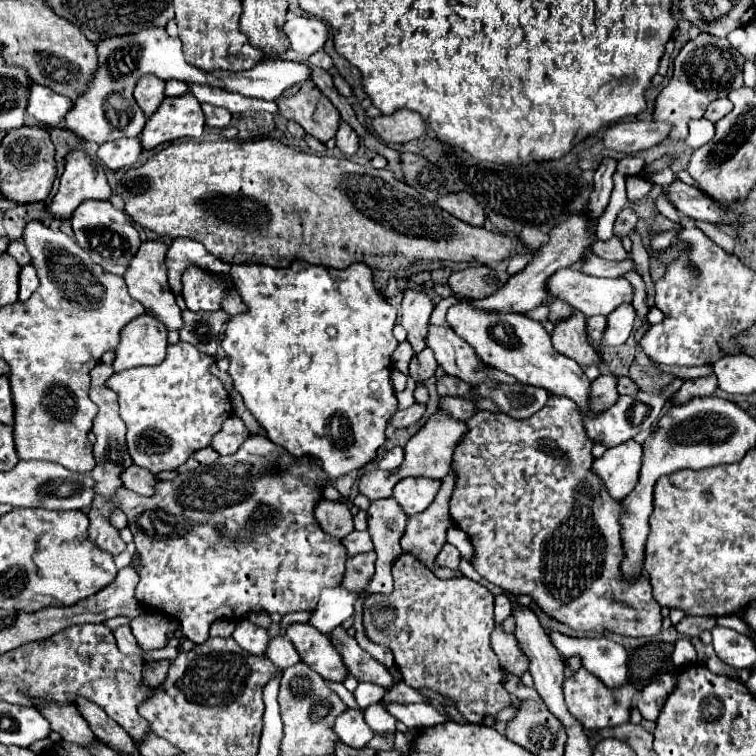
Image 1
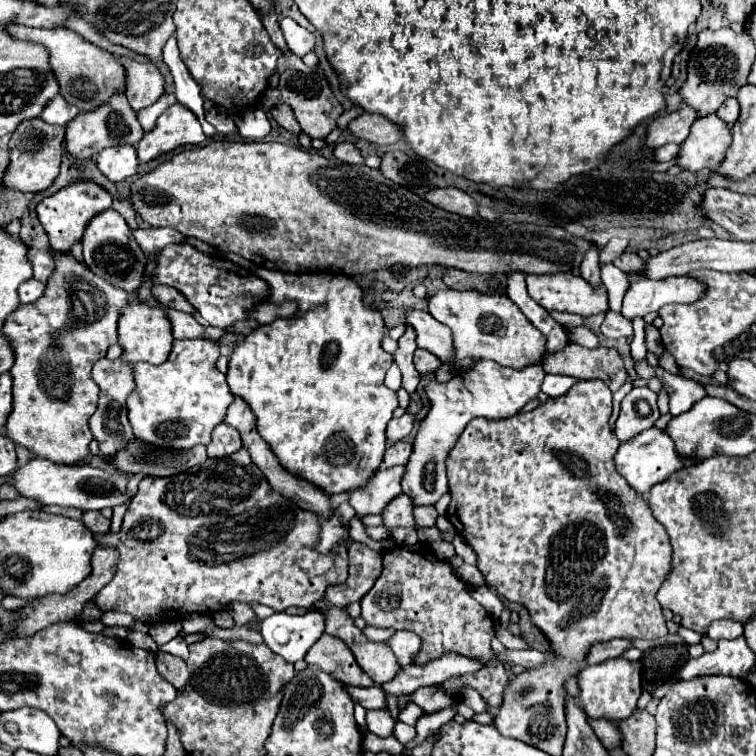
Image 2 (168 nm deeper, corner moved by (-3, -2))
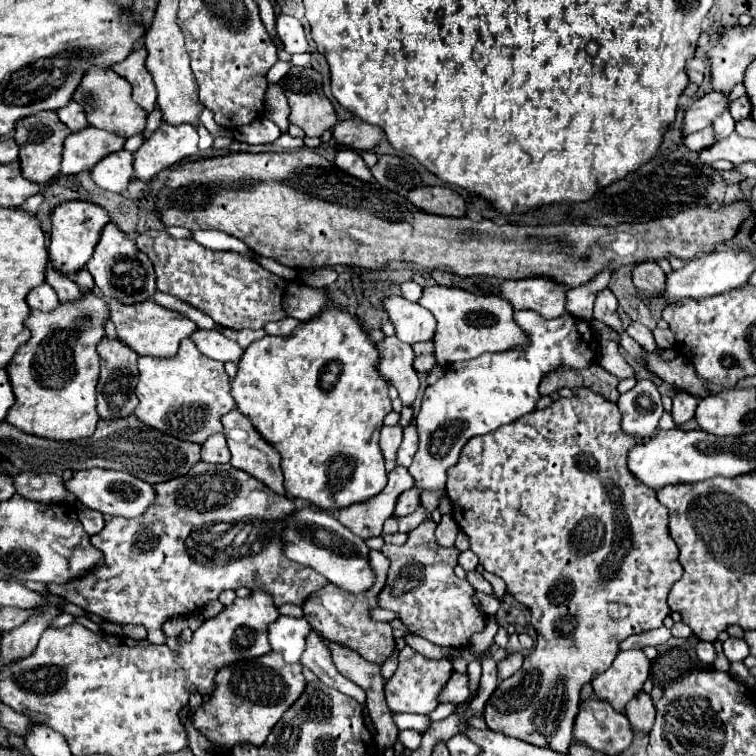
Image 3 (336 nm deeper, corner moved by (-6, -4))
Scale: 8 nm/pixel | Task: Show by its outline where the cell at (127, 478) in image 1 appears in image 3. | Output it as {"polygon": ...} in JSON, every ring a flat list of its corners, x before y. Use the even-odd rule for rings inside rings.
{"polygon":[[86,290,76,302,60,302,60,306,50,312,30,310,24,324,32,336,20,348,20,352,16,352,12,364,8,364,6,368,16,396,16,404,8,410,6,422,10,422,12,426,26,434,58,442,76,442,80,438,92,436,98,424,96,384,100,378,100,356,96,352,96,346,106,336,104,324,108,320,110,320,108,302,100,298,94,290]]}

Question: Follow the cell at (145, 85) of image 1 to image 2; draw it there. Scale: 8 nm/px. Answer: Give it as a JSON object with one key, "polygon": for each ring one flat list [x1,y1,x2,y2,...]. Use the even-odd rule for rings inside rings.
{"polygon":[[121,56,119,62,127,70,127,100,131,108,137,112,155,104,163,94,163,76,159,74,157,66,149,62,137,62,131,58]]}

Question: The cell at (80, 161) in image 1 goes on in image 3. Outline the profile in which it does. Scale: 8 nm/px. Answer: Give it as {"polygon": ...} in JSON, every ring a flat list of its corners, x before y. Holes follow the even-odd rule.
{"polygon":[[70,200,70,202,58,204,52,210,50,220,52,220,52,232,50,232,48,254,50,254,52,266,64,274,74,274,86,266,100,238,100,230,110,222,108,212,102,206,94,202,84,202,84,200]]}

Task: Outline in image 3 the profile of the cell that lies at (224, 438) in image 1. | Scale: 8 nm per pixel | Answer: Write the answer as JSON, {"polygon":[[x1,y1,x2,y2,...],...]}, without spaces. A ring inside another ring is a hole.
{"polygon":[[214,434,202,444,202,460,210,462,210,464,230,462,230,450,226,446,224,434]]}

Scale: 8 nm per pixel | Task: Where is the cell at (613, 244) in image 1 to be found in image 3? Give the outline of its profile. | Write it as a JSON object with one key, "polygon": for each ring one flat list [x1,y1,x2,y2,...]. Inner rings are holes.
{"polygon":[[642,262,634,266,632,282,640,292,656,296,664,288,664,272,656,262]]}

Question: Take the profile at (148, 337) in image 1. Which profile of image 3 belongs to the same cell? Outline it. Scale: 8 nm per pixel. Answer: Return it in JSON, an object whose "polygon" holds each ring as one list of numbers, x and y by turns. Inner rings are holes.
{"polygon":[[108,300,110,312,112,312,112,322,116,326,118,338,122,344,132,348,140,356,156,356,156,358,172,358,176,356,178,344,182,338,188,338,198,326,188,320,186,316,166,310,152,300,148,302,138,302,138,304,120,304,116,300]]}

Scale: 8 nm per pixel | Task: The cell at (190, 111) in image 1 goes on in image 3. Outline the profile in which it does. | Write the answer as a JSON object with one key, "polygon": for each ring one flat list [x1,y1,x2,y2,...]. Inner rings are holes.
{"polygon":[[162,122,160,128,134,152,134,172,148,182,160,170,174,162,198,154,198,132,192,124,172,126]]}

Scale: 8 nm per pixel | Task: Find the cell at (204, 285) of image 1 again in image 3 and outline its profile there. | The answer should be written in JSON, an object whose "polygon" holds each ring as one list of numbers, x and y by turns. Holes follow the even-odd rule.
{"polygon":[[146,230,136,238,138,248,152,260,156,272,156,286,160,292,172,294,182,298,184,302,196,306,198,310,206,312,216,324,232,330,258,330,270,320,282,320,286,314,282,310,282,294,286,288,286,280,274,276,272,272,264,270,254,258,244,258,234,252,214,252,200,246,196,240,172,240,164,230]]}

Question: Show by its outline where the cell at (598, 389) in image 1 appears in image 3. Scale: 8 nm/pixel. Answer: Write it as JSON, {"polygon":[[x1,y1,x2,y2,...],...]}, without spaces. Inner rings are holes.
{"polygon":[[576,388,572,398,558,398,544,410,534,410,520,420,498,428,496,432,474,436,466,442,462,448,460,460,454,468,448,472,448,484,446,494,452,502,452,518,460,526,460,530,470,538,470,550,480,558,480,564,484,570,500,576,506,582,508,594,514,596,516,602,524,604,532,612,532,626,538,632,538,644,530,656,524,658,522,668,506,678,496,692,490,696,486,708,484,708,484,720,490,730,502,732,504,736,512,736,518,740,526,740,534,746,550,748,560,754,566,754,572,744,572,724,576,720,578,708,580,708,580,690,584,684,588,684,598,674,606,672,606,668,612,664,614,656,618,654,618,646,622,640,626,640,632,634,648,632,654,628,660,628,664,618,670,614,670,608,666,604,668,592,676,580,682,576,682,566,678,562,678,546,670,536,668,530,668,510,656,500,656,492,640,482,628,472,626,468,626,454,632,444,638,444,638,436,628,436,626,432,620,432,620,412,616,402,606,400,602,394,594,392,592,388]]}

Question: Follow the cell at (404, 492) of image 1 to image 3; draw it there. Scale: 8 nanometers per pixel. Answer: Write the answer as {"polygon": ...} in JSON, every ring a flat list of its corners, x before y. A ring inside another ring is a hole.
{"polygon":[[532,310,514,312,514,320,530,336,530,346,526,350,484,354,468,362,450,364,446,374,424,390,422,408,414,418,420,444,414,462,408,468,418,490,444,492,448,470,458,462,462,446,476,434,494,432,500,426,532,412,540,398,540,380,550,370,558,366,582,370,596,358,598,342,590,322,586,320,578,320,570,314,546,320]]}

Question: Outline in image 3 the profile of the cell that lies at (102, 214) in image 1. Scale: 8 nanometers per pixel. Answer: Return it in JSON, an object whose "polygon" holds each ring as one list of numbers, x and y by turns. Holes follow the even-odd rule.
{"polygon":[[108,222,104,226,86,268,92,274,96,288,104,294,104,298,114,298,122,304,138,304,150,300,156,292,156,276,150,258,144,252,140,252,136,242,130,240,114,222]]}

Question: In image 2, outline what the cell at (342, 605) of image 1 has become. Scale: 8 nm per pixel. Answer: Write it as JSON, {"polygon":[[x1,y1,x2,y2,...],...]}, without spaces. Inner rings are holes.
{"polygon":[[309,610,303,616,275,612,261,622,261,636,265,644,291,664,305,658,309,646,317,642,323,630,325,618,317,610]]}

